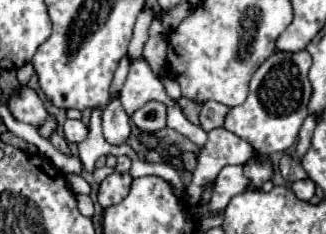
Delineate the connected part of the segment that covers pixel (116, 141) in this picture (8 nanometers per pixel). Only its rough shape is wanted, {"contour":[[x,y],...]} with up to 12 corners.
{"contour":[[119,98],[103,110],[103,136],[113,146],[131,136]]}

